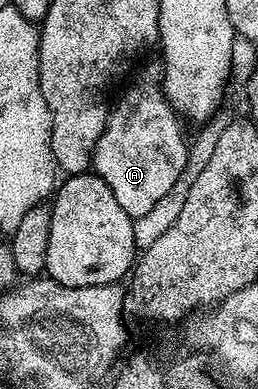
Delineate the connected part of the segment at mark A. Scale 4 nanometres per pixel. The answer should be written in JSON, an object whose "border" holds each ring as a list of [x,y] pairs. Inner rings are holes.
{"border":[[[139,81],[131,85],[123,93],[123,98],[116,105],[110,106],[105,131],[101,139],[97,139],[95,153],[91,156],[91,163],[95,176],[101,178],[113,191],[113,199],[121,203],[123,210],[132,219],[147,217],[171,192],[175,185],[180,184],[179,176],[185,171],[187,162],[187,151],[189,148],[189,137],[183,134],[181,118],[171,104],[167,102],[167,96],[163,94],[162,84],[155,81]]]}

